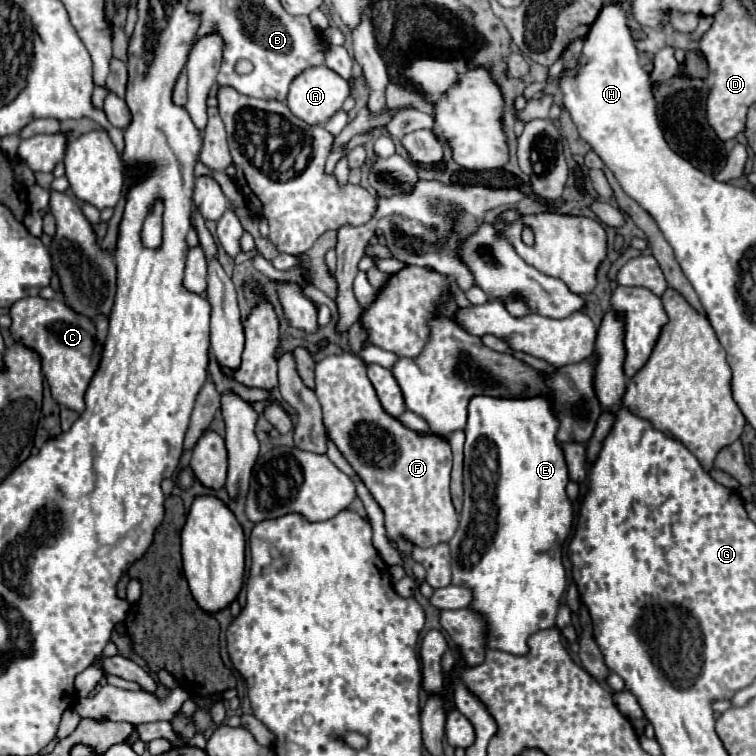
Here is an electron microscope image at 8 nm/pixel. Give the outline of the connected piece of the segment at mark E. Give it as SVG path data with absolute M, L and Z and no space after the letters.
M472 396L468 404L468 424L464 428L466 442L464 442L464 506L460 512L460 526L454 534L454 538L448 542L452 552L452 584L466 586L472 590L474 600L470 608L480 612L488 622L488 648L498 648L510 654L526 654L528 646L526 640L530 634L546 628L554 628L558 606L562 592L566 588L566 574L562 566L562 556L552 556L552 550L556 546L562 546L572 530L572 504L566 496L566 484L568 478L568 466L564 458L564 450L560 442L556 440L558 432L558 418L552 410L552 398L550 396L534 396L534 398L494 398L494 396Z

